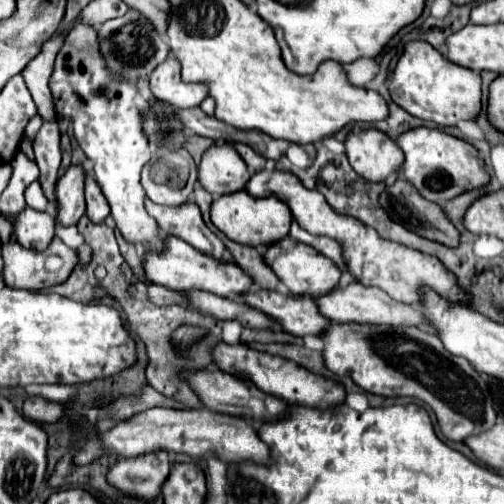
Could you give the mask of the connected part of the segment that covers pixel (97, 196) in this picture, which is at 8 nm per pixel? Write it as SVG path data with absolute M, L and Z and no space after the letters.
M91 173L85 179L85 199L87 199L87 217L93 223L101 223L109 215L109 203Z

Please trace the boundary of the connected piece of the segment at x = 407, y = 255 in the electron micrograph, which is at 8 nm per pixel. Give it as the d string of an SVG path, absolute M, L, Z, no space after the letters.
M259 171L255 173L249 183L247 183L247 193L253 197L269 197L277 195L277 199L285 201L295 217L295 221L309 231L311 235L325 235L341 243L343 255L345 255L345 265L347 271L361 283L365 285L375 285L381 287L389 297L413 305L421 305L421 299L417 299L417 287L429 287L437 291L437 295L445 295L445 299L453 299L453 303L467 303L469 305L469 295L461 295L461 287L457 287L457 281L453 279L451 271L445 271L445 265L439 263L437 257L425 255L417 249L405 247L395 241L381 239L373 227L365 227L359 219L355 221L353 217L339 215L335 213L325 197L319 191L303 187L303 183L293 175L293 173L283 173L283 171Z

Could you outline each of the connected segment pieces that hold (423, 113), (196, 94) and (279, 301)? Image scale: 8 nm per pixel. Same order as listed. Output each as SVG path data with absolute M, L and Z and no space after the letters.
M411 41L405 47L391 75L389 93L391 99L407 113L441 127L457 125L459 121L475 121L481 111L481 75L451 63L425 41Z
M173 55L161 61L151 73L151 91L157 99L163 99L179 109L197 107L209 95L209 87L205 87L205 83L181 81L181 65Z
M253 291L243 295L245 301L273 317L277 323L281 323L283 331L289 331L297 337L305 335L321 335L325 327L329 327L329 321L317 311L317 303L309 299L307 295L299 297L293 293L277 293L277 291Z

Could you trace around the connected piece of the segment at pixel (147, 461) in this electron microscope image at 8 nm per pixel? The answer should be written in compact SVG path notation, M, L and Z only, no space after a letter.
M159 451L159 453L151 453L151 455L133 457L133 459L119 459L119 463L109 469L107 479L111 485L115 485L117 489L121 489L129 495L137 495L143 499L155 499L161 491L161 485L165 483L165 479L169 475L169 469L171 469L169 455L165 451Z

